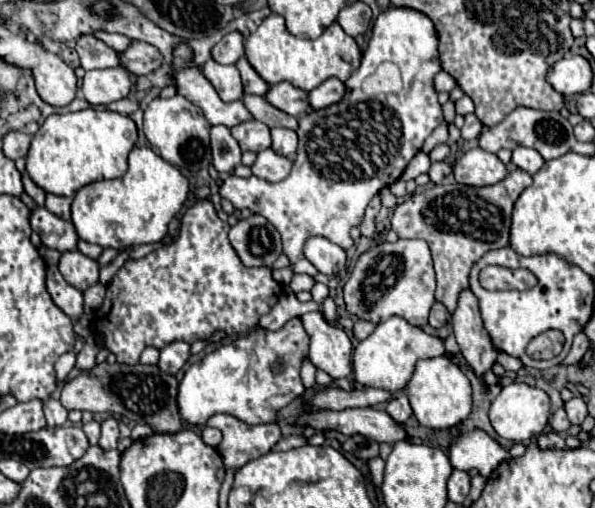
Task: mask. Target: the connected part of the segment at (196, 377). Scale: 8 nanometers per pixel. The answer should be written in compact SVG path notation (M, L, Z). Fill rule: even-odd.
M298 318L288 320L276 332L260 328L248 336L236 338L230 344L224 344L224 346L216 348L214 352L206 354L204 360L192 364L184 372L184 378L180 380L180 386L178 386L178 398L176 398L180 416L188 424L200 424L200 426L204 426L208 422L208 418L214 414L230 414L250 426L274 422L276 410L280 410L282 406L288 406L292 400L296 400L304 394L300 366L302 366L302 360L306 354L308 354L306 332L302 330L302 322L298 322Z

